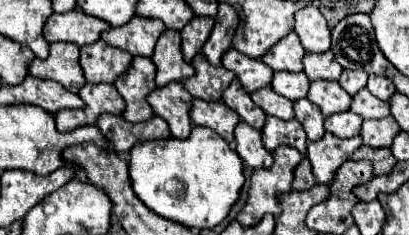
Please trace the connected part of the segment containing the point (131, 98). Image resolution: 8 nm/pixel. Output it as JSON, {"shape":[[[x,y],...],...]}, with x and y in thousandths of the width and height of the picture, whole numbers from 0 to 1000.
{"shape":[[[330,238],[315,306],[306,306],[306,323],[291,323],[281,340],[291,400],[311,434],[311,460],[301,477],[306,511],[355,519],[379,494],[374,460],[359,434],[359,409],[384,374],[379,315],[384,315],[384,289],[369,247]]]}

